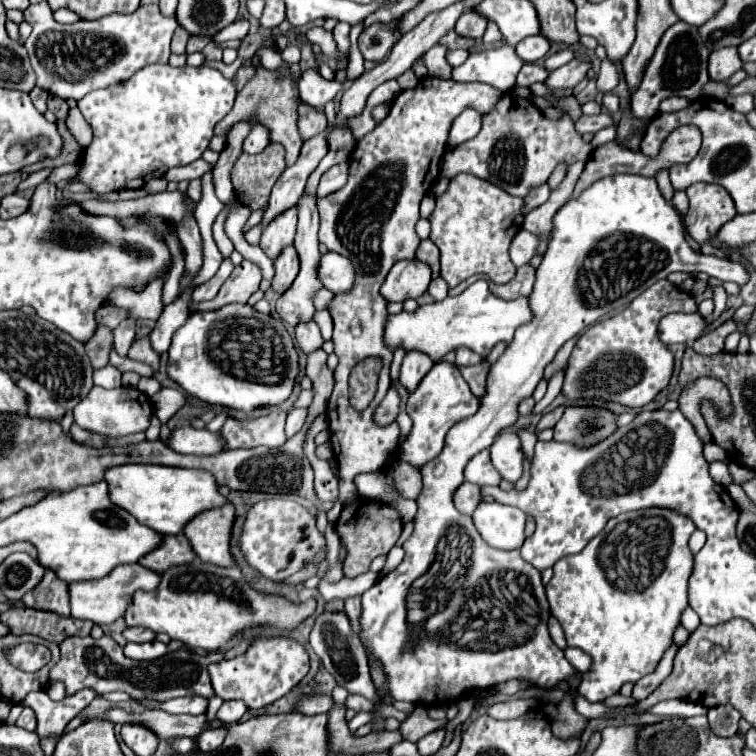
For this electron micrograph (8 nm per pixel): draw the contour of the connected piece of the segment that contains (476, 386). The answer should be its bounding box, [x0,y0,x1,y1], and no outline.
[459,362,489,396]

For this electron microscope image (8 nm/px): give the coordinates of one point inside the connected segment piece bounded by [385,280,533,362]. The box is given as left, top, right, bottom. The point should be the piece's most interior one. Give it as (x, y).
(478, 319)

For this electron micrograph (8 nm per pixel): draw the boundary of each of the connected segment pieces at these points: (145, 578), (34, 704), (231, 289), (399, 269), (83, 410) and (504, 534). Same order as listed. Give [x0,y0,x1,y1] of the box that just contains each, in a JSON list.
[[69,564,161,624],[21,688,97,736],[189,260,261,310],[381,260,431,302],[73,386,153,438],[473,502,525,550]]

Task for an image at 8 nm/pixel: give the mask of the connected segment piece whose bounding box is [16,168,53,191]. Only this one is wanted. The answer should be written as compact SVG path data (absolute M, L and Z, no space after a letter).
M43 168L43 170L39 170L39 172L29 174L29 176L27 176L27 178L17 186L16 191L24 191L28 188L39 186L41 182L45 182L45 178L49 178L49 174L51 174L51 172L53 172L53 168Z

